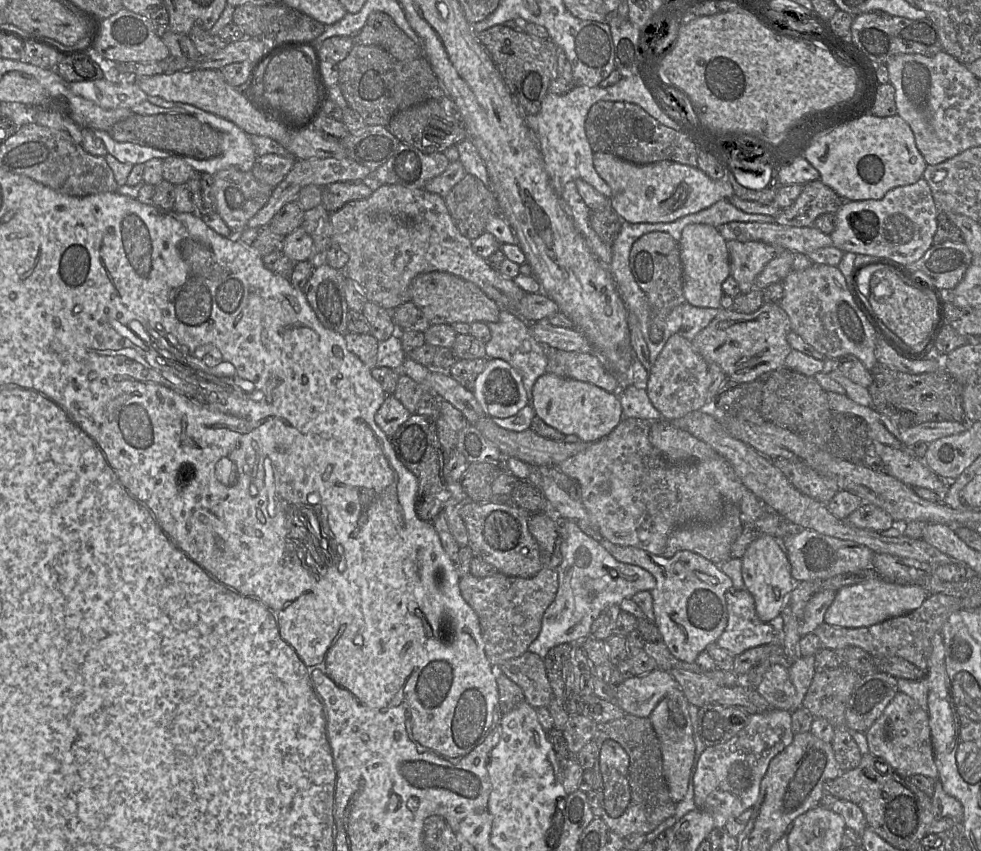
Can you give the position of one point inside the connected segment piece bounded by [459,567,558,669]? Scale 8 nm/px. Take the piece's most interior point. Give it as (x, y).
(510, 609)

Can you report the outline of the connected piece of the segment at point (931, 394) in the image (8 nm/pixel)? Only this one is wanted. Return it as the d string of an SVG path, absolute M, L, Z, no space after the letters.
M877 363L871 369L872 384L868 390L872 407L887 416L897 428L908 428L928 422L964 422L963 387L947 371L911 374Z

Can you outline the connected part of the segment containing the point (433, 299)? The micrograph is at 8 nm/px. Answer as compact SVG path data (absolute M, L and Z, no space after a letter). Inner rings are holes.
M431 271L415 276L410 284L411 301L423 312L430 322L435 324L454 324L457 322L495 323L501 312L498 304L490 299L474 283L442 271Z

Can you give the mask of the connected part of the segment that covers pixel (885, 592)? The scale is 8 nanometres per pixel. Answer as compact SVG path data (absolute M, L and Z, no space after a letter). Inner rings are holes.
M872 576L860 583L840 588L824 616L824 623L834 627L860 628L898 617L919 608L928 597L918 585L896 584Z

